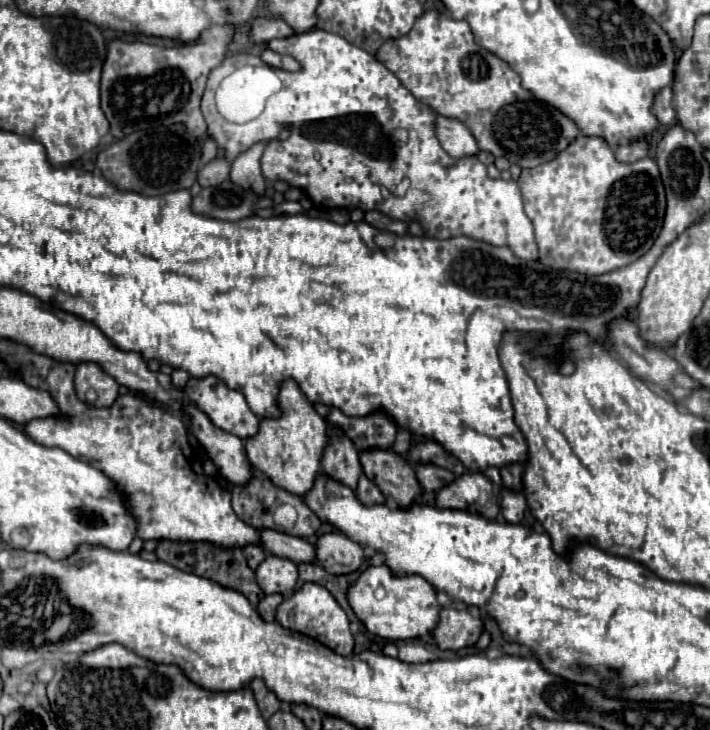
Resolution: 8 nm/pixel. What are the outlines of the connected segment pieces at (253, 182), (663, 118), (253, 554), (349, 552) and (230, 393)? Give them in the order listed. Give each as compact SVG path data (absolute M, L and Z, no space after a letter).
M254 144L242 154L238 154L230 166L230 180L242 188L250 188L256 194L264 194L266 180L260 172L260 156L264 152L264 144Z
M664 88L656 94L654 104L652 104L652 114L656 114L656 120L660 124L672 124L676 120L676 112L672 108L672 88Z
M248 544L248 546L244 546L242 550L244 550L244 556L246 556L248 566L250 566L252 570L256 570L256 566L266 558L264 548L262 548L262 546L258 546L258 544Z
M322 534L316 540L316 562L328 574L350 574L362 564L362 546L344 534Z
M208 376L208 378L202 378L202 380L190 378L184 392L188 394L188 400L192 400L200 410L204 410L204 414L208 414L208 418L212 418L212 424L216 428L228 430L230 434L236 434L242 440L254 436L258 432L258 426L260 426L258 416L248 408L244 396L238 390L228 388L222 380L218 380L214 376Z

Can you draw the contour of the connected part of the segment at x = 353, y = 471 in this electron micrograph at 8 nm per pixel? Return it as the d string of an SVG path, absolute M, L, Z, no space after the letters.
M328 424L328 446L324 448L322 458L322 470L330 478L350 486L352 490L356 488L356 482L362 474L354 442L342 430L336 430L330 424Z

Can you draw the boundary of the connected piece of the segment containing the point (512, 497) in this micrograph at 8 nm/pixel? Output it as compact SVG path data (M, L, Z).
M502 488L502 516L506 522L512 522L512 524L518 524L524 516L524 510L526 510L526 500L524 500L524 494L518 492L518 490L508 490L508 488Z

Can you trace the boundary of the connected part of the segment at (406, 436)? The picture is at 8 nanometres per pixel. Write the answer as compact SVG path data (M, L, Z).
M400 428L398 436L396 436L396 442L392 444L392 450L404 456L408 452L408 448L410 448L410 432L406 428Z

